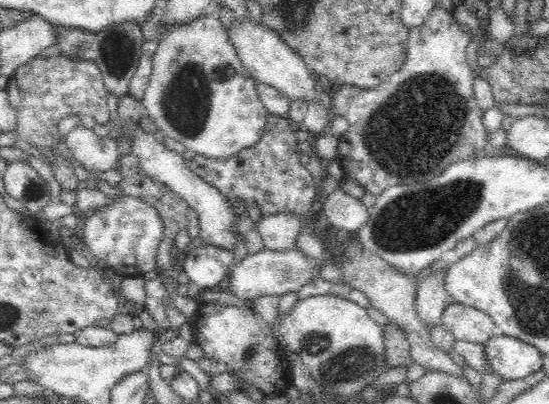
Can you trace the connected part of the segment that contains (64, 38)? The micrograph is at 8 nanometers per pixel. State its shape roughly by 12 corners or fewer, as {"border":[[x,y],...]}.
{"border":[[135,22],[65,28],[60,55],[93,61],[118,100],[142,58]]}

